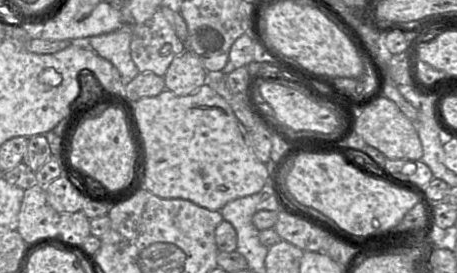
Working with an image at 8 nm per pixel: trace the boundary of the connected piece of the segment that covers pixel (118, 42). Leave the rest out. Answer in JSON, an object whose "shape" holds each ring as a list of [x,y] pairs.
{"shape":[[[119,29],[94,37],[73,39],[71,45],[88,47],[112,63],[120,74],[121,83],[126,86],[139,74],[130,55],[131,30]]]}

